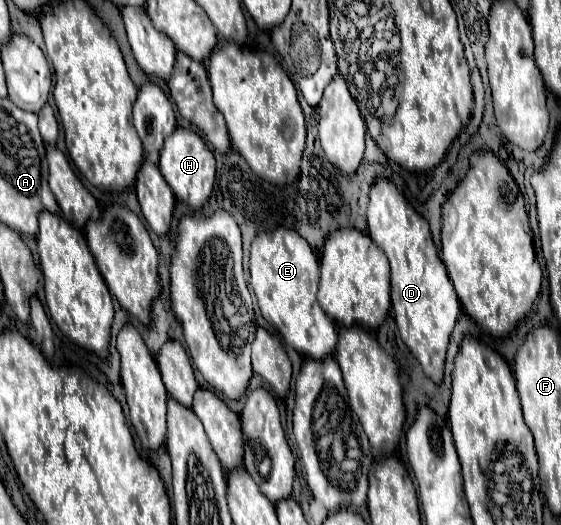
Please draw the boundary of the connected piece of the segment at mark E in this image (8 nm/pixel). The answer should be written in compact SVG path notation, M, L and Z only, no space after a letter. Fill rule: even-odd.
M275 227L273 231L259 233L251 243L251 287L257 295L261 313L273 325L285 343L313 359L333 355L337 345L337 331L333 321L321 311L317 303L319 258L311 245L293 229Z

